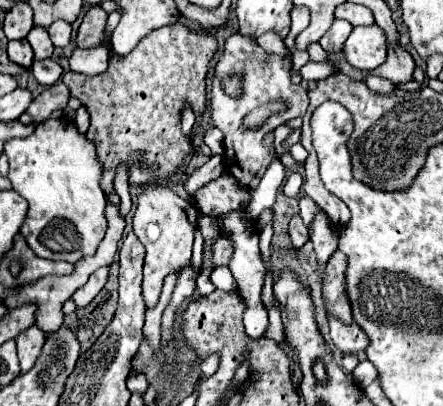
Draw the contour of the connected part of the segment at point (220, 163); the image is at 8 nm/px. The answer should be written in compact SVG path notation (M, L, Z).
M211 156L211 160L209 160L207 164L203 164L203 166L197 168L197 170L193 170L191 176L183 182L185 192L193 198L193 194L195 194L201 186L205 186L207 182L215 180L215 178L223 172L223 168L225 168L223 156Z

